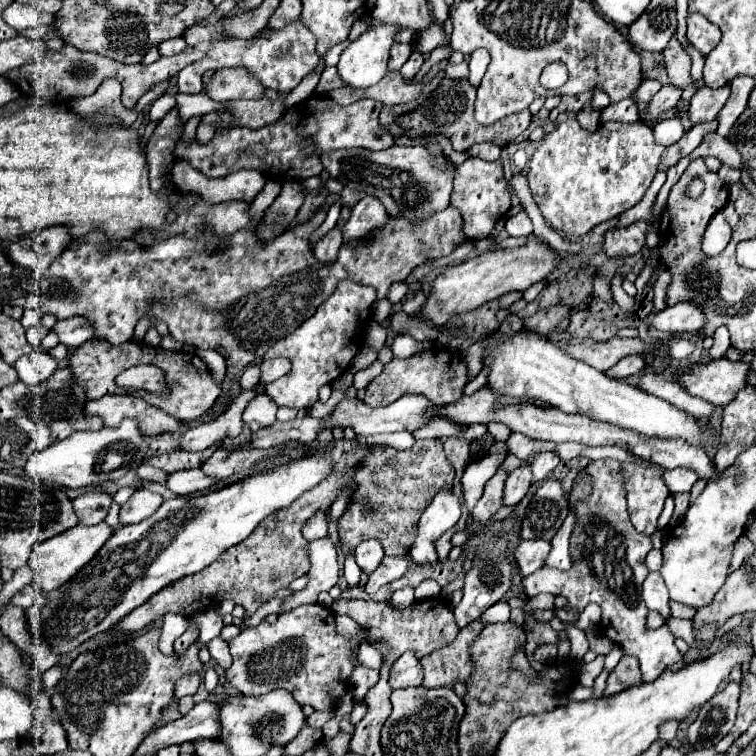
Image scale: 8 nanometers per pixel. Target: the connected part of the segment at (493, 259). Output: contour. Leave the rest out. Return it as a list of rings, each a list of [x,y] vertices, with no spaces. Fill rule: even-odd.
[[[531,234],[527,244],[519,246],[519,248],[501,248],[495,252],[485,252],[479,254],[455,268],[447,268],[445,272],[441,272],[433,286],[431,286],[431,294],[427,298],[427,304],[423,306],[423,310],[419,312],[421,318],[429,318],[433,322],[433,326],[441,326],[449,320],[451,314],[459,314],[459,312],[467,312],[473,310],[493,298],[499,298],[507,292],[513,290],[527,290],[531,284],[541,282],[543,278],[547,278],[559,262],[559,252],[555,252],[543,238]]]

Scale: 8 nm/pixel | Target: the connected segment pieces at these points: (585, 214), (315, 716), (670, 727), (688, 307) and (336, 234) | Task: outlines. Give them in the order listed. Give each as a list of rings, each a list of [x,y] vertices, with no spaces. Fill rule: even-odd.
[[[569,118],[561,122],[553,132],[547,134],[545,142],[535,150],[535,154],[529,160],[529,188],[531,194],[545,216],[547,224],[557,230],[565,232],[569,236],[583,236],[599,222],[611,220],[625,210],[633,208],[647,192],[651,180],[655,178],[661,156],[665,152],[665,146],[657,144],[653,138],[653,128],[645,122],[605,122],[599,126],[595,134],[587,134],[575,118]]]
[[[313,712],[309,718],[307,718],[307,724],[311,726],[311,728],[321,728],[327,720],[331,720],[333,718],[333,712]]]
[[[665,722],[665,724],[659,728],[659,738],[665,740],[665,742],[671,742],[671,740],[675,738],[675,734],[677,734],[677,728],[679,728],[677,722]]]
[[[679,302],[675,306],[667,306],[663,312],[655,314],[649,326],[661,332],[687,332],[697,334],[705,324],[705,314],[695,302]]]
[[[335,226],[325,236],[321,236],[319,242],[315,242],[313,252],[315,252],[315,256],[317,256],[319,262],[333,262],[335,260],[335,254],[337,254],[337,250],[339,250],[341,244],[343,244],[343,234]]]

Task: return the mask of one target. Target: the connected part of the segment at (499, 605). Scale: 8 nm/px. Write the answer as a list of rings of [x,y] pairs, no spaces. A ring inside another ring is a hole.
[[[497,602],[491,608],[485,610],[485,614],[479,618],[479,622],[483,622],[485,626],[491,622],[505,622],[510,618],[510,606],[507,602]]]

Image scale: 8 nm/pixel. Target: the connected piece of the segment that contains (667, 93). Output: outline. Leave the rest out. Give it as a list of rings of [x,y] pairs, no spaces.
[[[663,86],[655,96],[653,96],[653,100],[647,104],[647,120],[651,122],[651,118],[661,118],[665,112],[669,112],[669,110],[673,110],[675,106],[677,106],[677,102],[679,102],[679,98],[681,98],[681,88],[675,88],[675,86]]]

